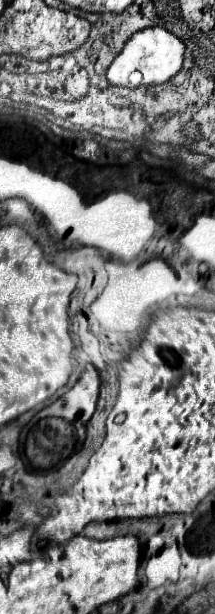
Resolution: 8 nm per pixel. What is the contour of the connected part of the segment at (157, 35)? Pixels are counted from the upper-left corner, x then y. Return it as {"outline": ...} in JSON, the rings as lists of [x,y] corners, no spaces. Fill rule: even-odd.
{"outline":[[[148,27],[144,31],[134,33],[126,41],[120,55],[108,67],[108,81],[112,85],[132,87],[130,75],[134,71],[138,71],[142,75],[142,85],[158,85],[158,83],[166,83],[174,75],[178,75],[180,69],[182,69],[182,63],[184,63],[184,43],[182,43],[182,39],[176,37],[174,33],[166,31],[164,27]]]}

